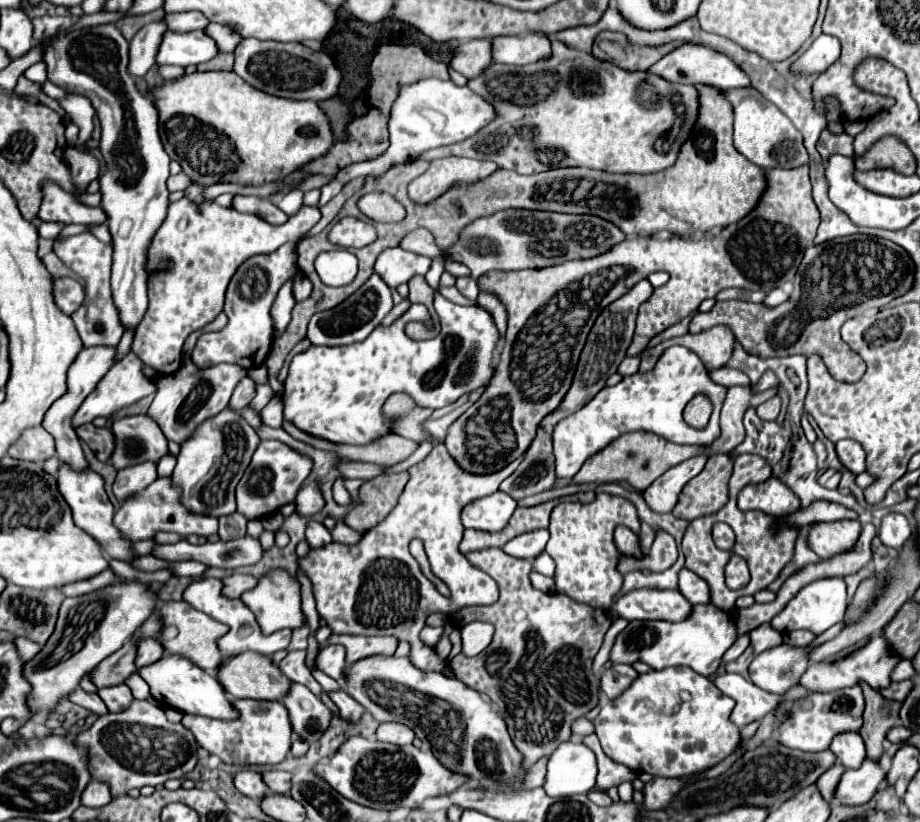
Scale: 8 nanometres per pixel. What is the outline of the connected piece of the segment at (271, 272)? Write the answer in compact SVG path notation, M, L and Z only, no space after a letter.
M288 242L280 246L276 252L270 254L258 254L248 258L232 276L228 290L226 290L226 304L224 304L224 314L228 316L228 324L220 332L210 332L202 334L192 350L192 362L198 368L208 368L216 366L220 362L228 364L242 364L246 360L246 366L262 366L268 350L274 340L274 326L272 326L272 316L270 308L272 302L280 290L280 286L290 280L298 266L296 264L296 244Z

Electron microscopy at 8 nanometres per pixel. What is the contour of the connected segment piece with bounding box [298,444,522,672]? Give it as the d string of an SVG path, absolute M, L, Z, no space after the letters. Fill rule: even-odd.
M436 444L422 462L414 464L408 470L410 480L396 508L388 514L388 518L384 518L384 522L364 532L356 546L332 542L324 548L310 548L306 556L298 558L298 570L302 570L312 582L320 618L326 620L334 634L396 636L400 640L406 640L410 642L408 658L416 668L442 672L446 668L444 660L440 660L438 654L418 636L428 614L452 614L462 610L464 606L494 604L498 600L496 582L486 572L480 572L476 566L472 566L458 550L464 530L460 512L476 498L484 498L496 492L500 482L518 468L520 460L522 458L514 460L500 472L476 476L462 470L448 454L444 444ZM414 538L420 538L424 542L432 572L448 584L452 592L450 598L444 598L420 572L418 562L408 552L408 544Z

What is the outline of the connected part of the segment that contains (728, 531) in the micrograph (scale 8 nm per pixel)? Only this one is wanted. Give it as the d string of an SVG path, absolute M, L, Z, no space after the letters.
M718 522L712 532L714 532L714 544L716 544L720 550L732 550L736 538L734 538L734 532L732 532L732 528L730 528L728 524L720 524L720 522Z

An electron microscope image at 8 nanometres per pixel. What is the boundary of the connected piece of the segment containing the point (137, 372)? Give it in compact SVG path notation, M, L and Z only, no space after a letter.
M130 354L126 356L126 366L124 364L120 366L122 370L118 368L118 374L100 380L100 388L90 392L90 396L84 400L84 404L80 406L72 420L74 428L92 422L98 416L110 418L114 412L156 392L156 386L142 374L140 358Z

